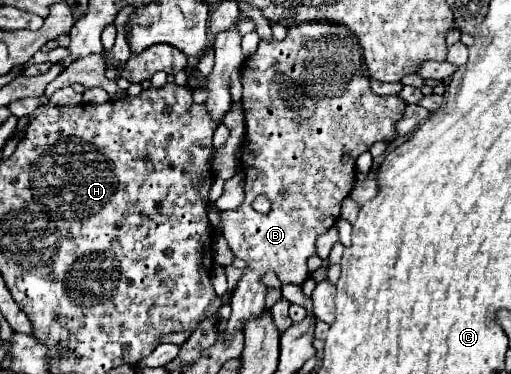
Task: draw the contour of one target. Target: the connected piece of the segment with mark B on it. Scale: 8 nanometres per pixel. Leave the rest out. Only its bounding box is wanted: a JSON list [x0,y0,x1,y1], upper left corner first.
[220,22,406,340]

